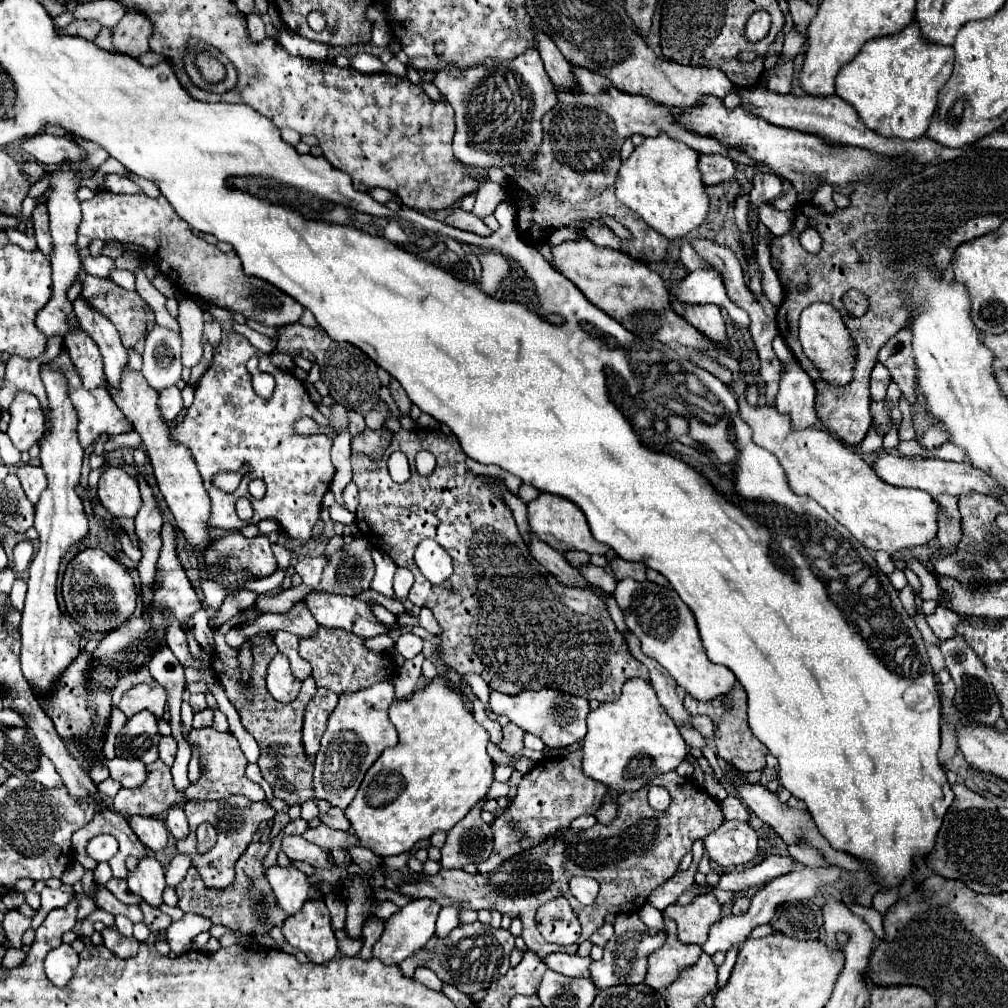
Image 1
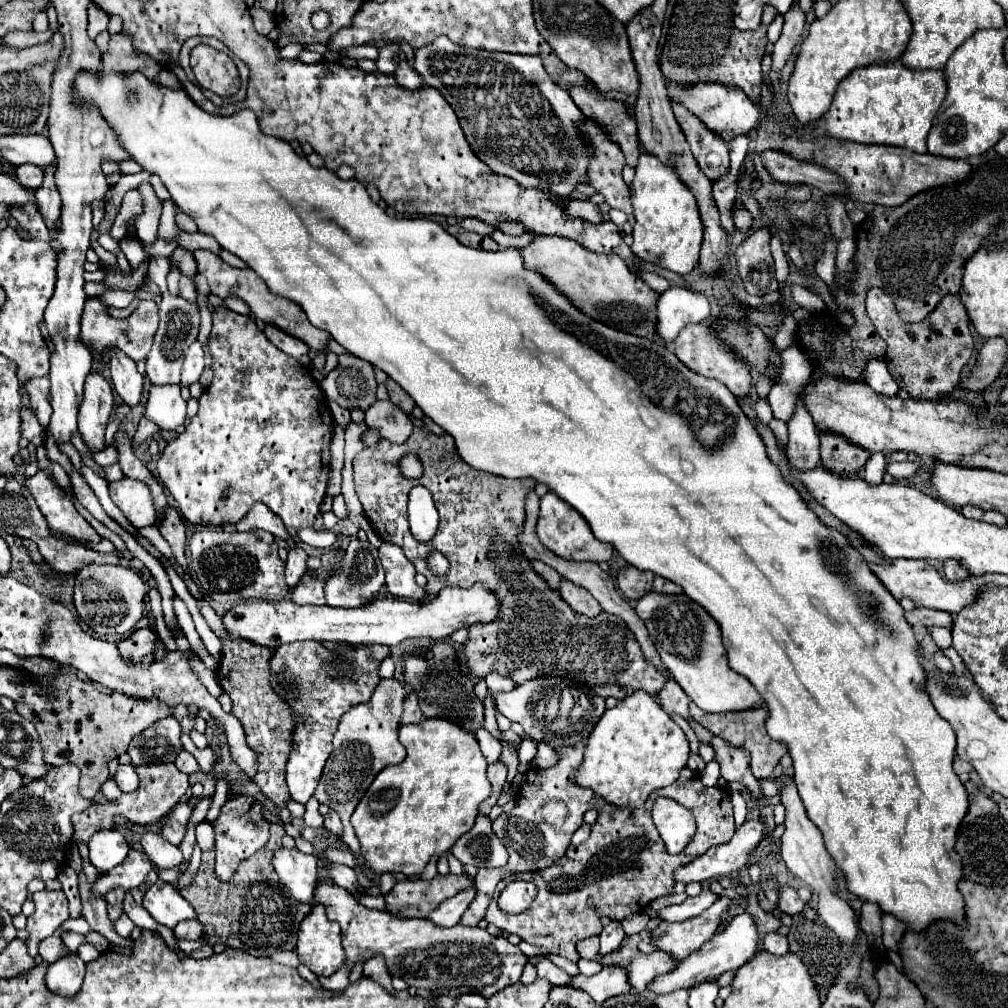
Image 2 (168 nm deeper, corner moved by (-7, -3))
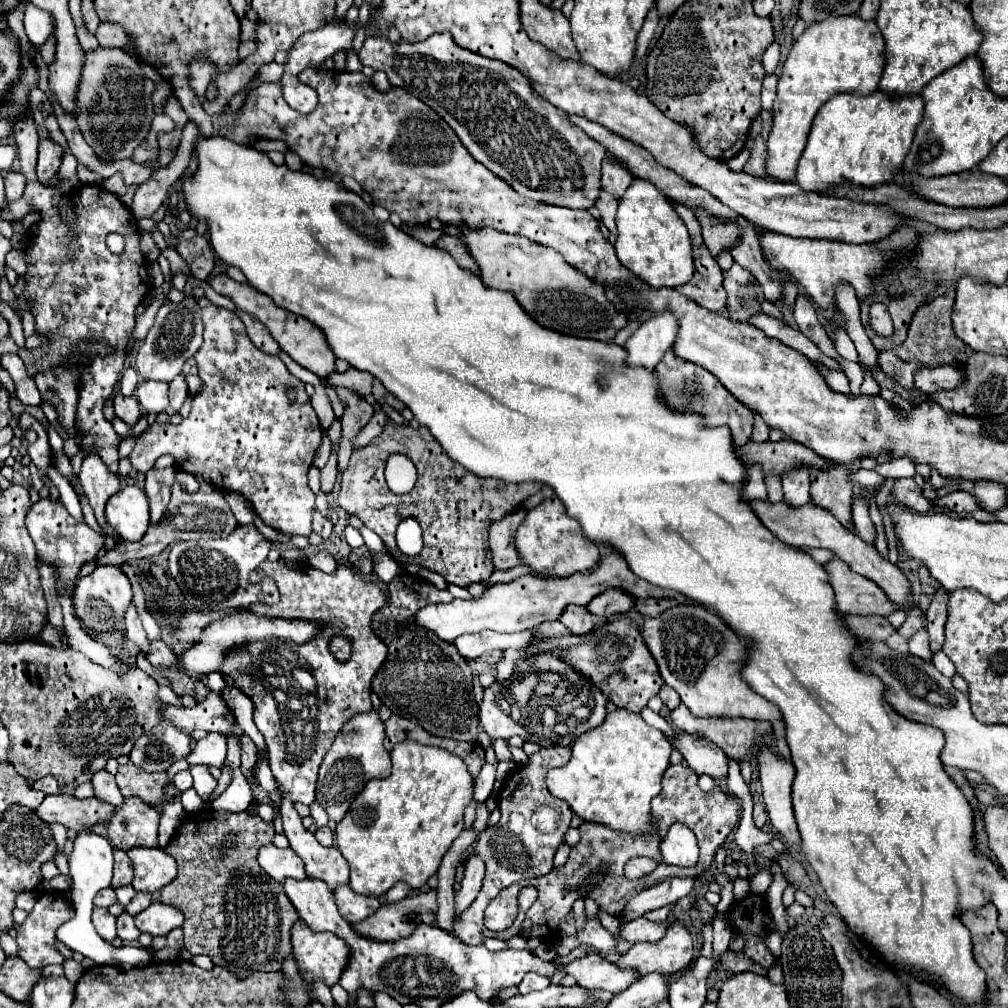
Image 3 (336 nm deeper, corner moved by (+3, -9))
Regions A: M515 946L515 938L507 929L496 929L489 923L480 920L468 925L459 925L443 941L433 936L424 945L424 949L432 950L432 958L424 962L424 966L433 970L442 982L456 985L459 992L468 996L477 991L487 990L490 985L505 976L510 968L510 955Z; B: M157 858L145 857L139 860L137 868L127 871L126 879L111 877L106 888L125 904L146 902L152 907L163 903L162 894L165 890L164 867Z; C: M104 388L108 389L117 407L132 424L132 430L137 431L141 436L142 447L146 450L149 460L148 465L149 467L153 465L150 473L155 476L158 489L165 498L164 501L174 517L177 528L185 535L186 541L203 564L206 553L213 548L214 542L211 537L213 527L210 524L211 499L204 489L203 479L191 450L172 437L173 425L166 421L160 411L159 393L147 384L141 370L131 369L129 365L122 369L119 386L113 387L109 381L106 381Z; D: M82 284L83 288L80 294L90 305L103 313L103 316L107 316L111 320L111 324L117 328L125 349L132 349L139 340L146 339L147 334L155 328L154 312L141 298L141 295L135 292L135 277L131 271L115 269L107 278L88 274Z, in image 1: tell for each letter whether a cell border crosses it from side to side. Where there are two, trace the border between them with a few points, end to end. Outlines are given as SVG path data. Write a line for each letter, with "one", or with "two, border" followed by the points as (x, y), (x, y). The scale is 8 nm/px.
A: one
B: two, border (127, 881), (128, 888), (136, 892), (144, 901)
C: one
D: two, border (109, 277), (120, 286), (134, 292)

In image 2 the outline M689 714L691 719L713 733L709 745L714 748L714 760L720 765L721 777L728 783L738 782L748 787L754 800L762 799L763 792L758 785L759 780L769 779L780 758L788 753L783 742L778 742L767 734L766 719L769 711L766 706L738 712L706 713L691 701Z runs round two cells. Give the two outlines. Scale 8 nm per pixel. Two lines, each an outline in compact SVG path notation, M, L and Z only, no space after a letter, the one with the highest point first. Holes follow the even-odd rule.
M694 701L689 704L689 714L691 719L707 728L714 736L722 738L726 743L735 748L743 748L750 753L750 766L754 777L757 780L769 779L772 772L780 762L780 758L788 753L788 749L783 742L778 742L767 734L766 719L769 711L766 706L751 708L749 710L726 713L706 713L696 706Z
M713 736L709 745L714 748L714 760L720 765L721 777L728 783L738 782L748 787L754 800L762 799L759 780L754 777L750 766L750 753L731 746L718 736Z

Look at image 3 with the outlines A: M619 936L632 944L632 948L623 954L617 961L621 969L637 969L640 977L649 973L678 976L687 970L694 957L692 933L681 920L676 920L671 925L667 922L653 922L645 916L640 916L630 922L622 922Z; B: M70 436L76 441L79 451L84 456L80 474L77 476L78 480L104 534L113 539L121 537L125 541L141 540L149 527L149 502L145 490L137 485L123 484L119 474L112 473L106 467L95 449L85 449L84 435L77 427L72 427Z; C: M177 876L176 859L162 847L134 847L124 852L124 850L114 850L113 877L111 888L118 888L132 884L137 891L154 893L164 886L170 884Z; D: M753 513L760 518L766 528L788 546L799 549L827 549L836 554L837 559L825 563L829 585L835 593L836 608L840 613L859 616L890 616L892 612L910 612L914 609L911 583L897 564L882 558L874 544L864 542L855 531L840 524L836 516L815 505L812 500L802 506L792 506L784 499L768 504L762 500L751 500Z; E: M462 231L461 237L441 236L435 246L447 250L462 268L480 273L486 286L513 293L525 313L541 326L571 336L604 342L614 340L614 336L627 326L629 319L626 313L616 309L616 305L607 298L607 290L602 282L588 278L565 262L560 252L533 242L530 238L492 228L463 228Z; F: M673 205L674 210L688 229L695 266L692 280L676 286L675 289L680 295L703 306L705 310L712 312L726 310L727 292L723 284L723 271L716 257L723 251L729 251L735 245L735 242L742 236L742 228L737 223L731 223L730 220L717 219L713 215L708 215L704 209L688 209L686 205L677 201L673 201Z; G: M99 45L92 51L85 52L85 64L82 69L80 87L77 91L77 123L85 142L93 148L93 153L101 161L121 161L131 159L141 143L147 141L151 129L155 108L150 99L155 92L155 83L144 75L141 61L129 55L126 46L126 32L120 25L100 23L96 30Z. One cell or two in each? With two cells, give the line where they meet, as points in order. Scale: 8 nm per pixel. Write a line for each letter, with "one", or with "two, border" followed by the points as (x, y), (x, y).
A: two, border (668, 926), (663, 936), (657, 941), (638, 941), (633, 945)
B: two, border (122, 483), (120, 488), (105, 502), (103, 512), (105, 520), (119, 536)
C: two, border (127, 852), (132, 865), (131, 883)
D: two, border (837, 559), (842, 559), (854, 571), (869, 577), (895, 604), (904, 604), (909, 595)
E: two, border (461, 237), (463, 244), (475, 259), (479, 272)
F: two, border (693, 209), (692, 213), (699, 222), (703, 242), (707, 250), (715, 257)
G: two, border (98, 45), (112, 47), (125, 48)

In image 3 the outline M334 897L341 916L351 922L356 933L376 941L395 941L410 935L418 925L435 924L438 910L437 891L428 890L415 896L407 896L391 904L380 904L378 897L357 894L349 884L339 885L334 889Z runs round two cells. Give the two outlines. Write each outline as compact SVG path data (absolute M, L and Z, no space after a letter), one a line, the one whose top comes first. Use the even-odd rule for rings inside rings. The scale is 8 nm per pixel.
M349 884L339 885L333 892L341 916L352 925L355 922L365 920L381 906L378 897L357 894L350 888Z
M428 890L393 904L384 902L374 914L355 922L353 929L376 941L400 940L409 936L418 925L435 924L437 910L437 891Z

